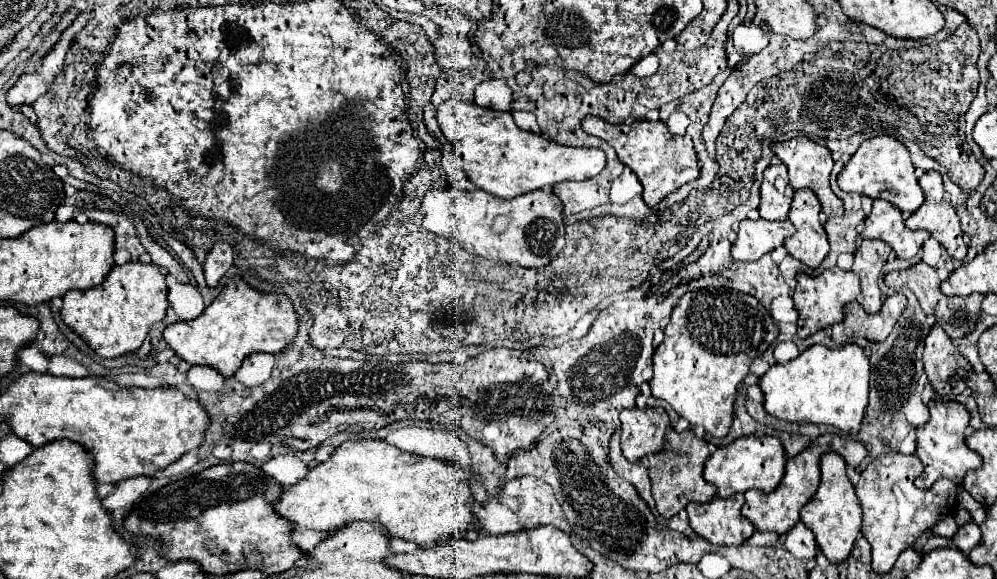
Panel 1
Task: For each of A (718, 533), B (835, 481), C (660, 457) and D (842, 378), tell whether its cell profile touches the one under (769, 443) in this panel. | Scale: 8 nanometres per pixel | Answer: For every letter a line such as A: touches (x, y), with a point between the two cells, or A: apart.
A: touches (730, 496)
B: apart
C: touches (705, 479)
D: apart

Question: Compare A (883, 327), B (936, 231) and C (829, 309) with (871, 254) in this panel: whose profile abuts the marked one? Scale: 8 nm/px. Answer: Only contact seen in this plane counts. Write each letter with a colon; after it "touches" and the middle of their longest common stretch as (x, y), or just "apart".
A: touches (870, 313)
B: apart
C: touches (859, 283)

